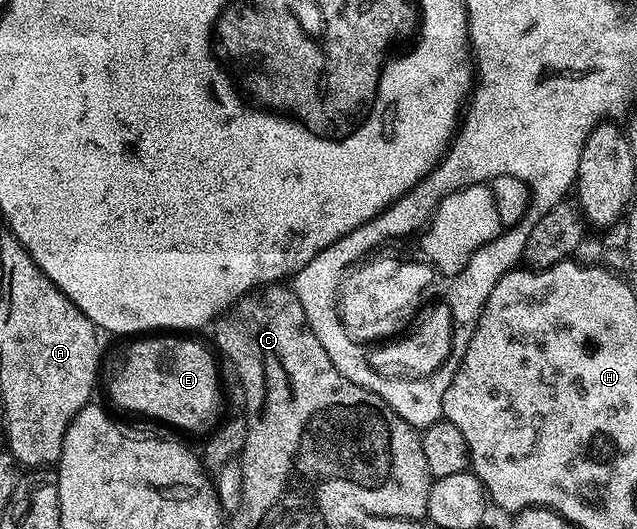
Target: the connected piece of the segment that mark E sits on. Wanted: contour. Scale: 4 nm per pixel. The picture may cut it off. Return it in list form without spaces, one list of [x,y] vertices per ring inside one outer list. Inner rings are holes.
[[[144,335],[133,340],[136,342],[125,351],[124,358],[108,385],[108,393],[112,396],[113,403],[128,413],[141,413],[144,417],[165,421],[166,424],[173,425],[176,429],[185,429],[188,433],[211,430],[217,420],[216,412],[220,409],[220,377],[216,374],[213,350],[208,350],[206,346],[199,345],[188,337],[191,336]]]

